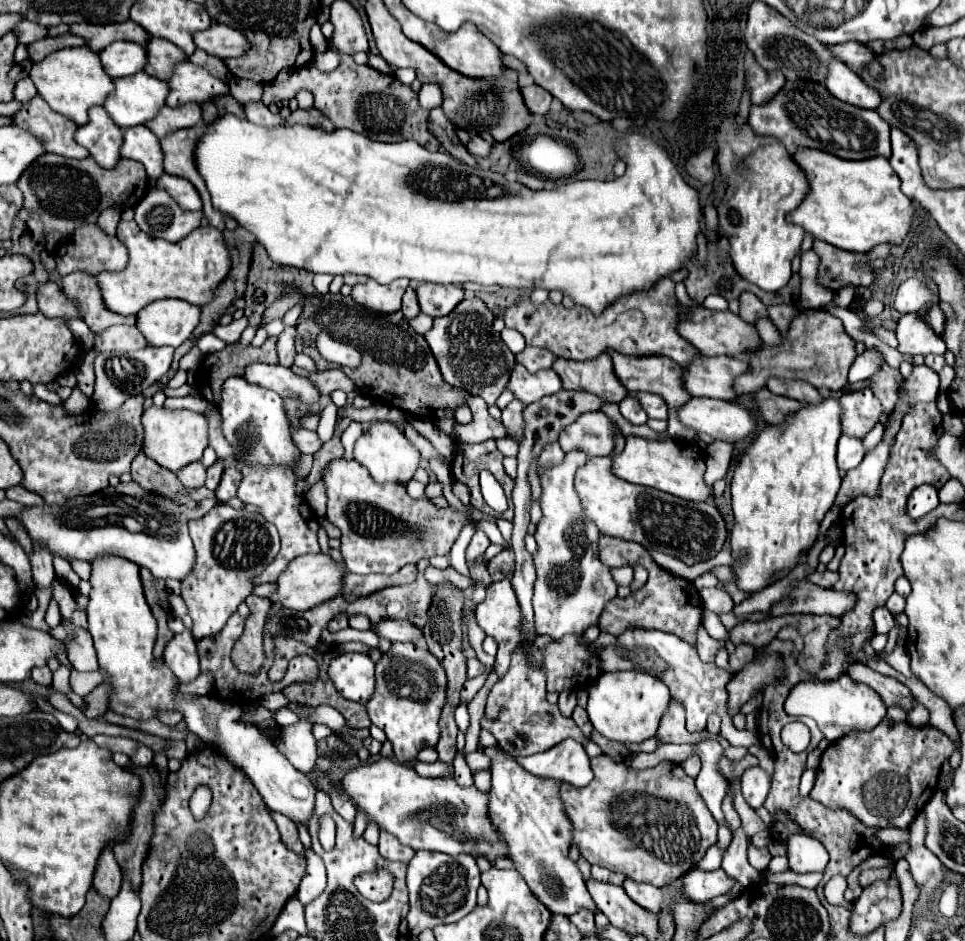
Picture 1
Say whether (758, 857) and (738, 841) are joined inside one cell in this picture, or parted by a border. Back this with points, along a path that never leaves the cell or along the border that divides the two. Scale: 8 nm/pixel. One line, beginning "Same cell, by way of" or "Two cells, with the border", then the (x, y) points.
Two cells, with the border (750, 845), (748, 849), (749, 864), (751, 864), (751, 866), (753, 866), (753, 868), (756, 868), (758, 871), (763, 872)

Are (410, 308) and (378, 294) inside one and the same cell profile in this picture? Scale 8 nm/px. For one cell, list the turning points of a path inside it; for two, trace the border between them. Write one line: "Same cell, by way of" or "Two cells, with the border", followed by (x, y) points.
Two cells, with the border (400, 311), (402, 306), (403, 294), (405, 293), (405, 290), (412, 284)

